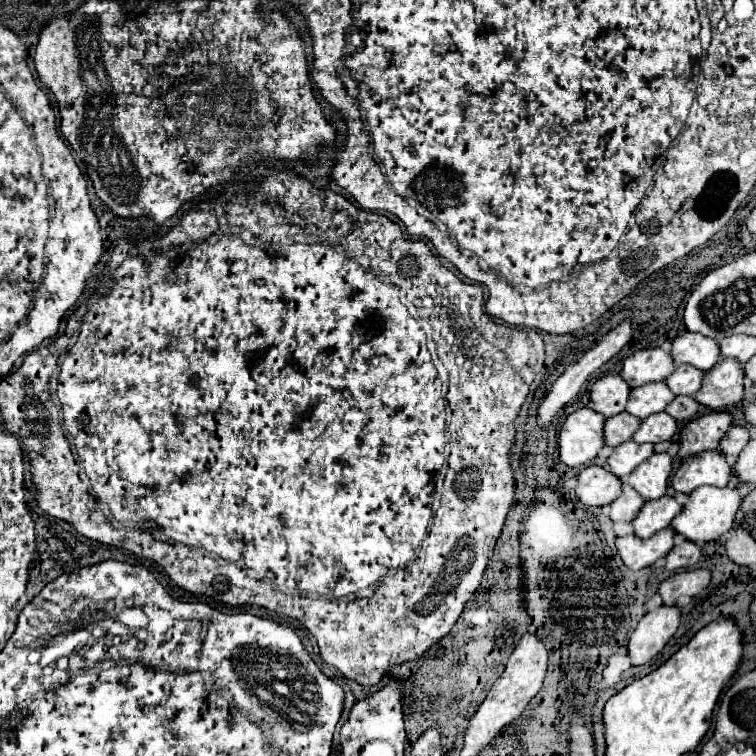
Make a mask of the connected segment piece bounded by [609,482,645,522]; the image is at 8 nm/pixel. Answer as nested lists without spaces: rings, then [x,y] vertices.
[[[625,482],[623,494],[611,502],[609,516],[613,522],[633,522],[633,518],[639,514],[643,504],[645,504],[645,500]]]

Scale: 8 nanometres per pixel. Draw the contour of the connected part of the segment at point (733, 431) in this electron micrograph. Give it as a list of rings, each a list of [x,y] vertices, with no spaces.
[[[731,426],[729,432],[721,438],[719,446],[725,456],[737,458],[747,442],[749,442],[749,430],[745,426]]]

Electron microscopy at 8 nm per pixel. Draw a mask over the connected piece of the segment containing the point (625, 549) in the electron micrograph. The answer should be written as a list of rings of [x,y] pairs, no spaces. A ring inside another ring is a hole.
[[[663,528],[651,538],[639,538],[635,534],[627,534],[617,538],[617,550],[623,558],[623,562],[631,570],[641,570],[647,566],[653,566],[659,558],[665,558],[673,548],[675,530]]]

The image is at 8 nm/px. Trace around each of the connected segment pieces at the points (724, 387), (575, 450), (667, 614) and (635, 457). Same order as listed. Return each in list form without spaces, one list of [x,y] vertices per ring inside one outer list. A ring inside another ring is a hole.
[[[723,358],[719,364],[715,364],[715,368],[705,374],[703,386],[693,398],[711,410],[723,410],[729,404],[741,402],[743,380],[743,366],[737,360]]]
[[[581,408],[567,416],[559,430],[559,458],[567,466],[585,466],[597,458],[605,446],[605,416],[591,408]]]
[[[659,606],[647,612],[629,638],[629,656],[635,666],[649,662],[675,636],[681,622],[677,606]]]
[[[629,440],[629,442],[619,444],[613,450],[607,464],[615,476],[623,478],[623,476],[629,476],[641,462],[649,460],[651,456],[653,456],[653,444],[637,444]]]

